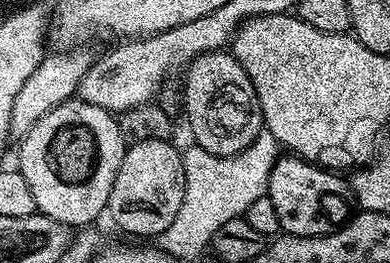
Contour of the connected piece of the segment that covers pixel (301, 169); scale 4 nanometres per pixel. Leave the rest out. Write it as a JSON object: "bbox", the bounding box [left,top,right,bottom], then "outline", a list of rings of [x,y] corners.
{"bbox":[267,154,331,236],"outline":[[[285,154],[271,170],[267,195],[271,198],[271,206],[275,206],[284,235],[327,236],[331,231],[329,218],[325,215],[325,172],[313,164],[316,163],[296,154]]]}

